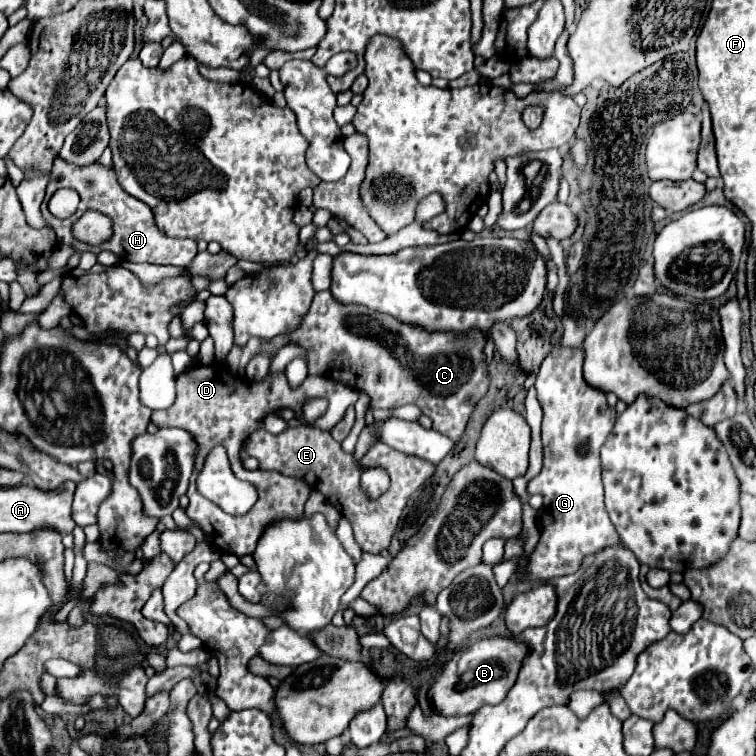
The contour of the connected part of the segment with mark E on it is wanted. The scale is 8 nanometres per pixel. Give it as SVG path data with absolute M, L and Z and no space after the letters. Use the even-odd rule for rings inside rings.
M304 425L288 427L288 431L282 431L280 435L272 435L266 429L254 431L248 437L244 451L260 461L260 469L272 469L288 477L304 479L312 489L318 489L328 499L328 503L352 523L356 543L366 553L380 553L390 545L408 499L424 485L424 481L428 481L434 475L436 469L432 463L390 449L386 443L372 445L370 451L364 455L364 459L356 461L352 453L344 453L340 443L332 441L330 433ZM376 465L386 467L392 483L390 489L380 499L370 501L360 491L360 475L362 471L366 471L366 467L376 467Z

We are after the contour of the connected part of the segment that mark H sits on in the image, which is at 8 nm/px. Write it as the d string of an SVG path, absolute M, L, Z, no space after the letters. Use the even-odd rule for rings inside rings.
M60 157L54 161L54 167L52 167L52 173L50 173L50 181L48 181L48 187L46 187L46 197L44 197L44 203L42 203L42 215L44 219L52 225L56 237L58 237L58 243L60 245L70 245L74 247L74 253L72 257L68 259L68 269L76 269L78 263L80 263L80 255L84 251L92 251L94 255L100 253L100 251L112 251L118 259L122 261L132 261L132 263L158 263L158 265L180 265L180 267L188 267L192 263L192 259L196 257L196 241L192 239L172 239L172 237L166 237L162 235L158 229L156 229L156 223L154 223L154 215L152 211L148 209L146 203L140 203L138 199L134 199L132 195L128 195L120 185L118 185L118 179L116 179L116 173L112 171L112 167L102 167L100 163L92 163L88 167L74 167L66 161L62 161ZM62 187L68 187L68 189L74 189L78 191L80 195L80 205L76 209L76 213L68 219L58 219L54 217L50 211L48 211L48 201L50 197L62 189ZM86 209L96 209L104 215L108 215L112 221L114 221L114 239L110 239L108 243L104 245L98 245L98 247L92 247L92 245L84 245L84 243L74 243L74 237L72 237L72 223L86 211Z

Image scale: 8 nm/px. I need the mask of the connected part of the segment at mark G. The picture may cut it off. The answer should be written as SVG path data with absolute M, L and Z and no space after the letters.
M556 345L542 361L536 379L538 399L544 409L544 467L540 475L528 483L526 491L528 495L544 495L544 507L540 511L542 535L528 563L530 577L540 581L574 573L586 555L620 543L620 537L604 511L604 489L600 479L600 447L614 427L616 413L608 405L606 395L600 389L588 387L584 381L582 359L584 353L580 347Z

